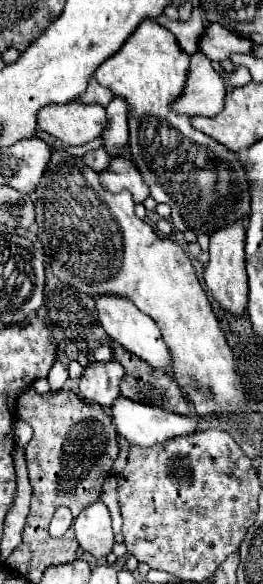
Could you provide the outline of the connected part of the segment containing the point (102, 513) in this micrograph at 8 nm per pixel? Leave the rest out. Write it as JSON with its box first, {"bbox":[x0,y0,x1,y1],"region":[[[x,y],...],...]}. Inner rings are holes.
{"bbox":[74,500,114,558],"region":[[[98,500],[82,510],[82,514],[74,520],[74,532],[82,550],[94,554],[96,558],[106,556],[114,546],[112,520],[106,504]]]}

